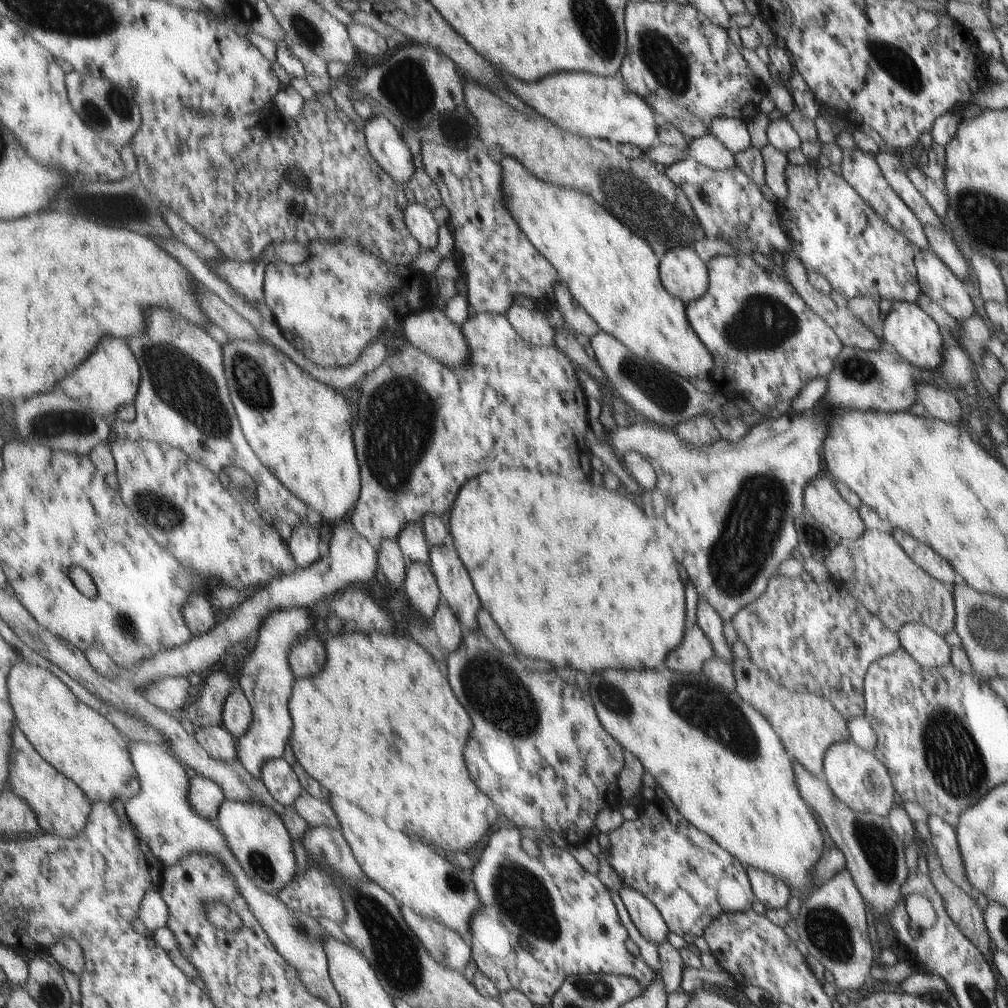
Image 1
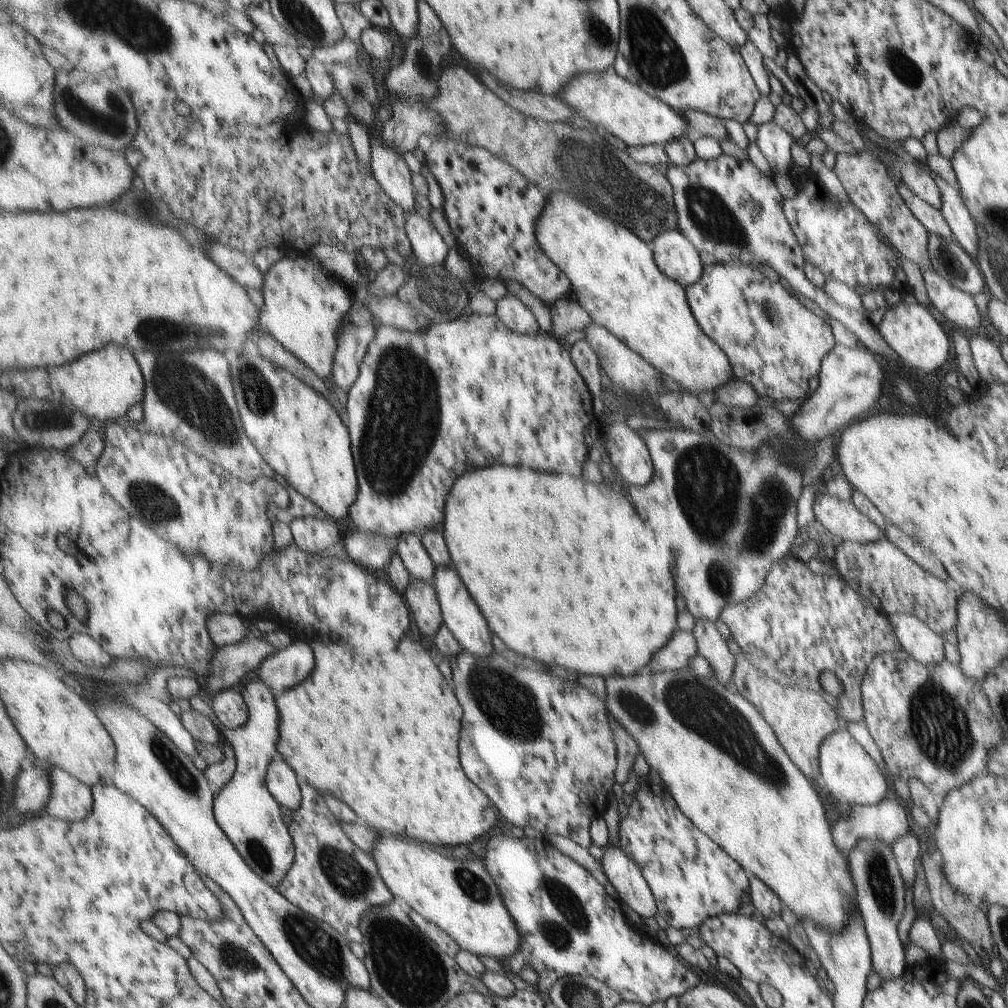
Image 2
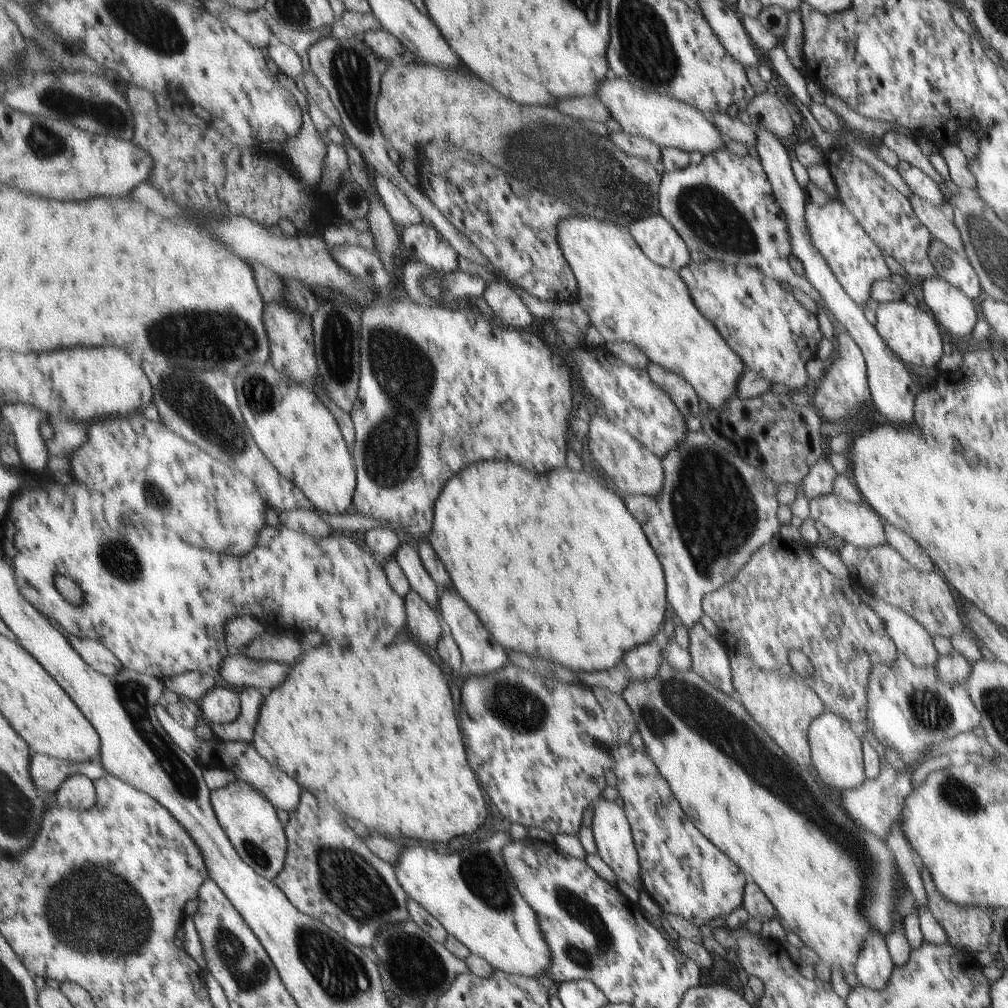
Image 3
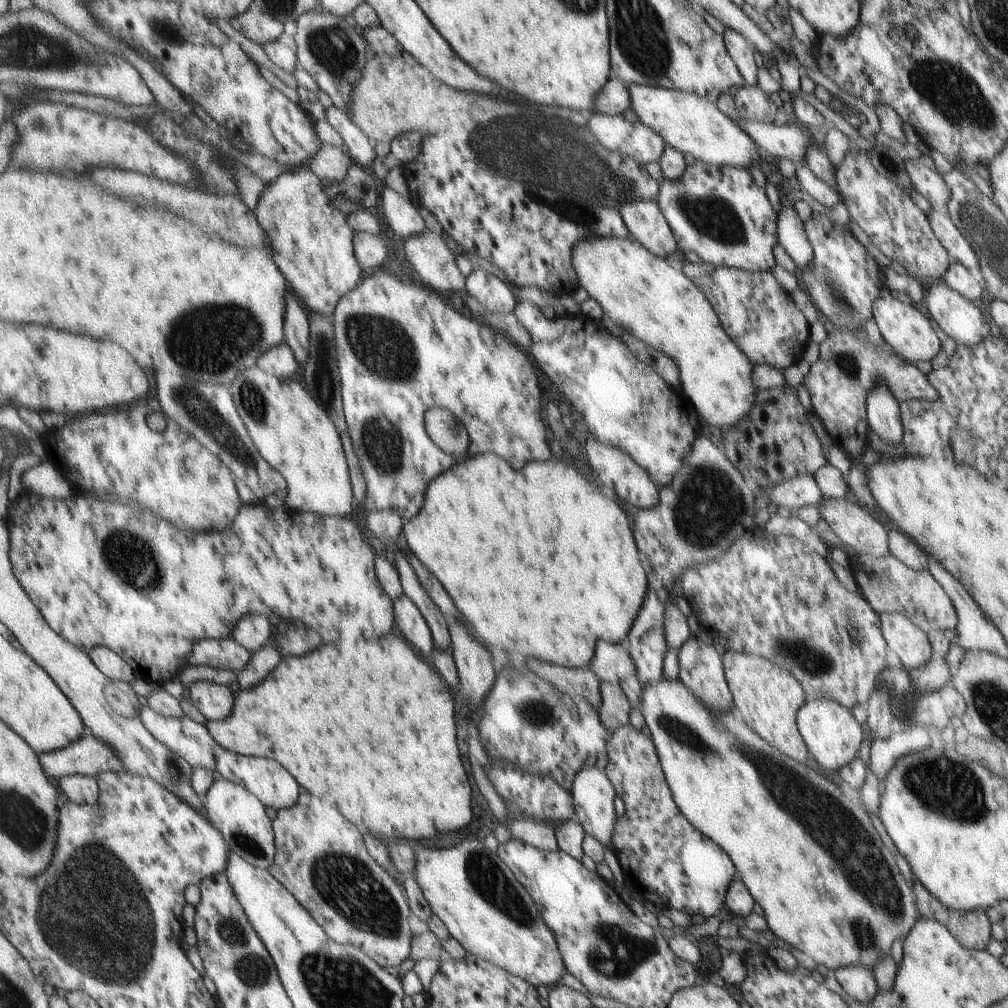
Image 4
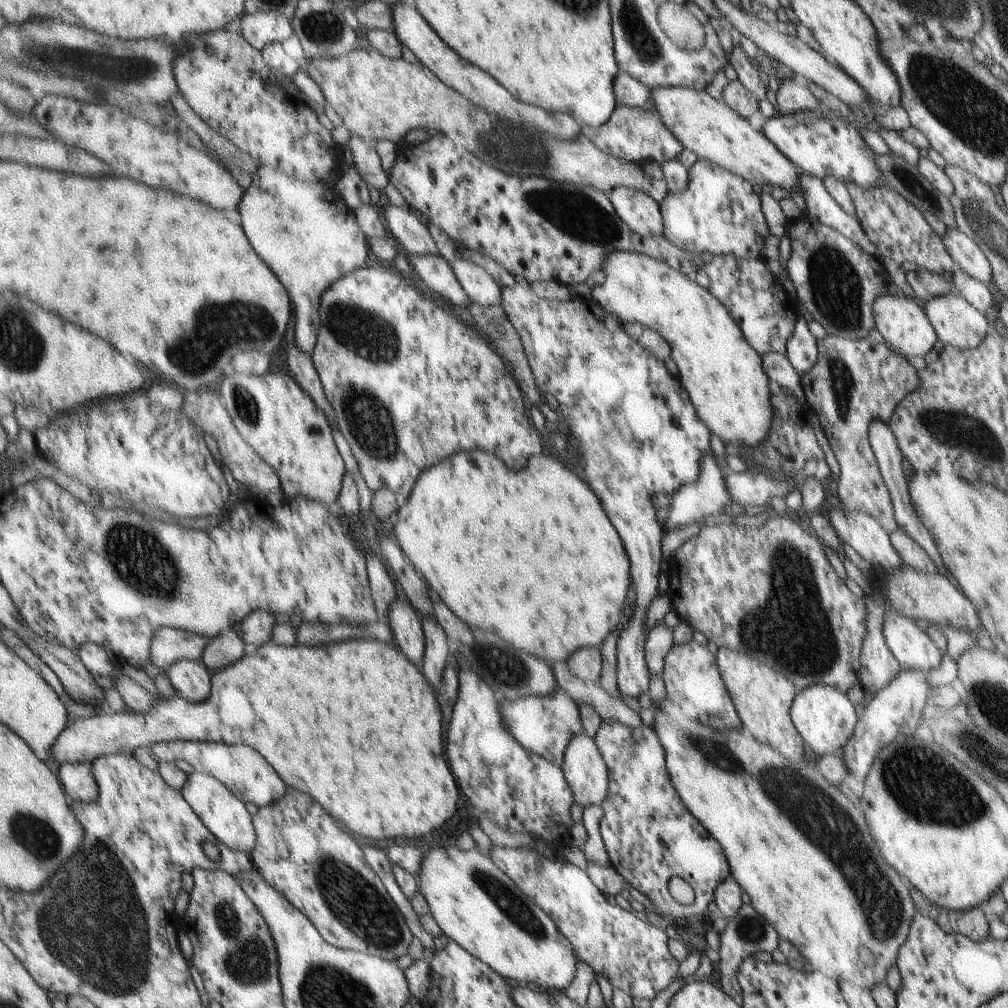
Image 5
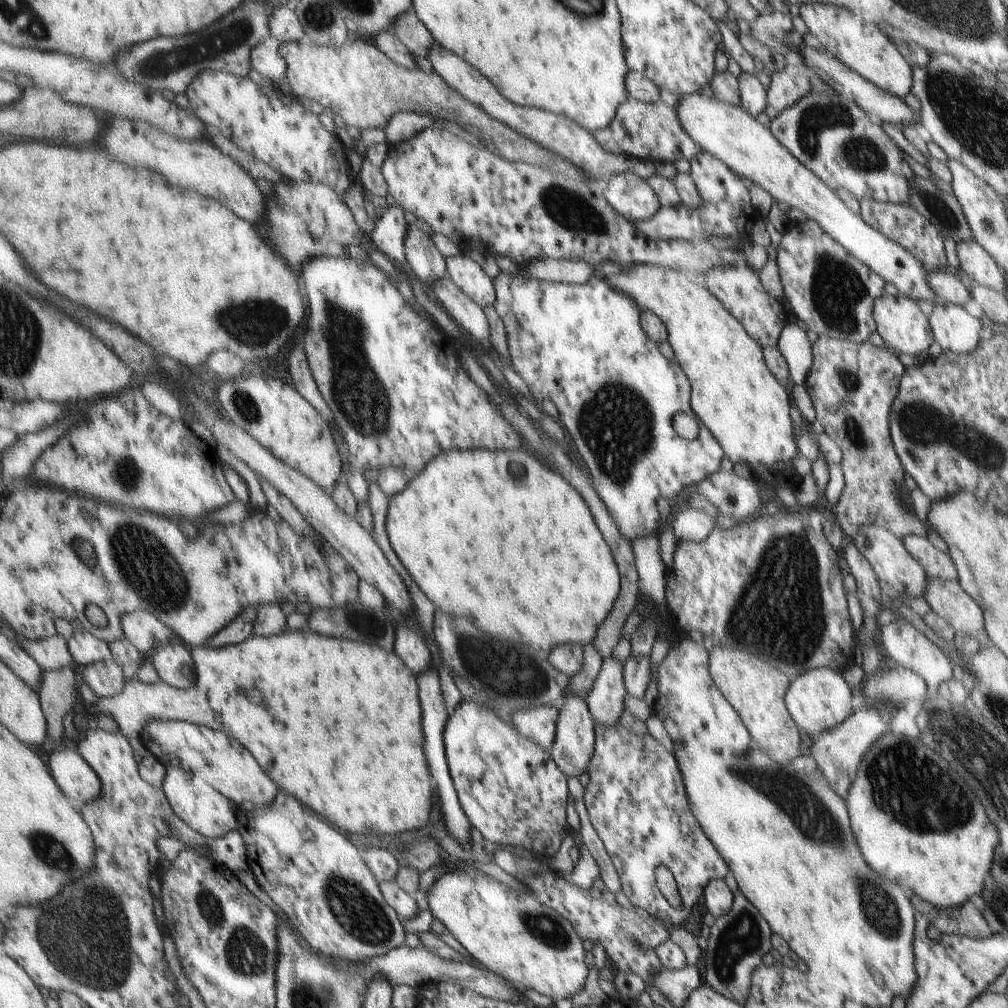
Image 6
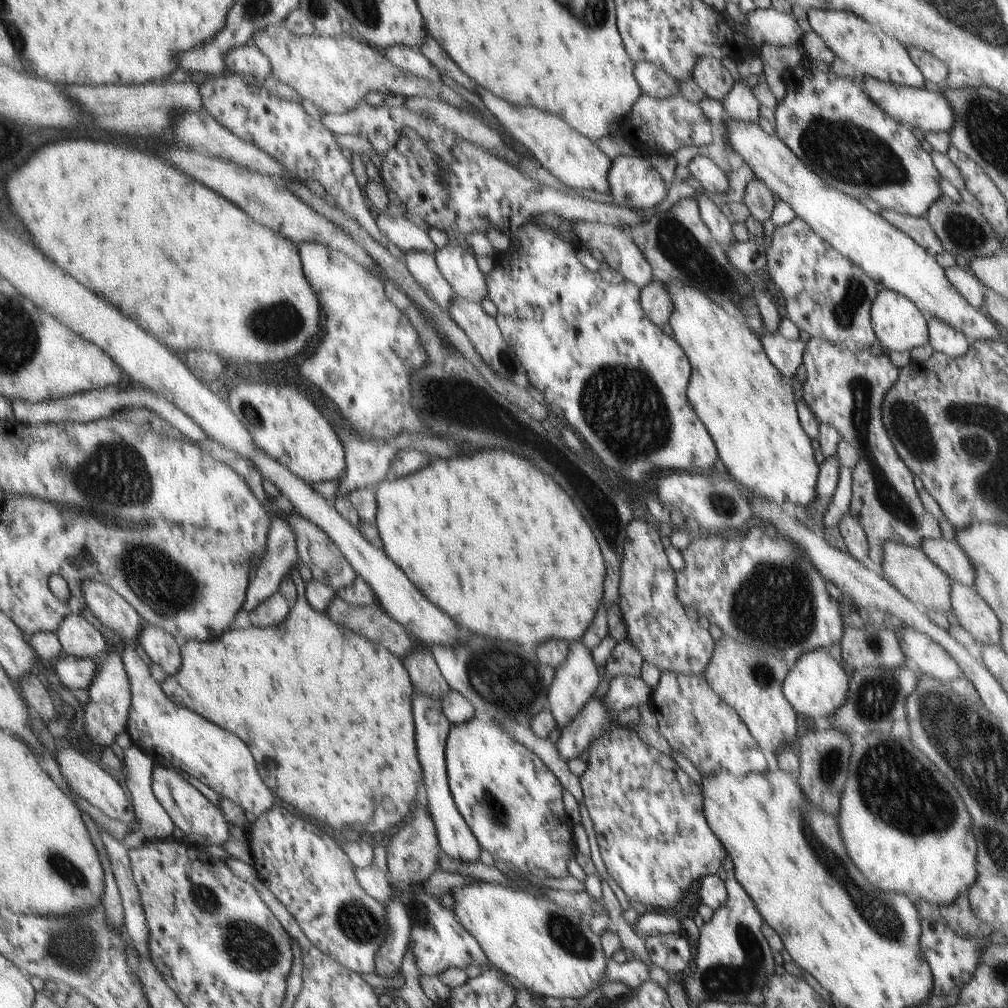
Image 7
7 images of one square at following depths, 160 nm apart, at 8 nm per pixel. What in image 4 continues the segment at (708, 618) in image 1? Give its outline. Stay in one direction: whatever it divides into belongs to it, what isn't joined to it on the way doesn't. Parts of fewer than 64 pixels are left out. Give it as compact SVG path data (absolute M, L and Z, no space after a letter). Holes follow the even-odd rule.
M690 635L678 649L677 679L707 708L715 712L731 708L732 692L724 679L723 658L717 654L712 645L705 645L696 636Z

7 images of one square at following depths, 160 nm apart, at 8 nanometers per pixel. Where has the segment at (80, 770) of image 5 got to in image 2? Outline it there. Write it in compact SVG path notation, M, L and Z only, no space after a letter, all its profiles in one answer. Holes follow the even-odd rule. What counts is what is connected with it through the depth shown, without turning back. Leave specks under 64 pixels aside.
M49 766L52 789L46 813L61 819L66 825L84 821L94 809L92 788L62 768Z

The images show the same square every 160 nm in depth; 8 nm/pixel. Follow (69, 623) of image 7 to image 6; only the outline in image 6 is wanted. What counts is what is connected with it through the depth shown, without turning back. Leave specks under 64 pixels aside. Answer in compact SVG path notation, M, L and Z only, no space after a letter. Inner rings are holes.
M75 625L68 643L76 664L94 665L96 662L108 661L113 658L111 650L104 640L97 638L95 634L79 625Z

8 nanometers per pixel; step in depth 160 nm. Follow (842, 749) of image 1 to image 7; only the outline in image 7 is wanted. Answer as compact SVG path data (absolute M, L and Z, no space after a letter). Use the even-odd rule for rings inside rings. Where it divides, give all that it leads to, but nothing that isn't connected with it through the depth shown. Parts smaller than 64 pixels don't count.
M827 650L809 651L802 654L794 662L791 670L788 670L782 682L782 693L799 716L811 718L811 720L827 718L848 698L847 676L843 668L831 656L827 656Z

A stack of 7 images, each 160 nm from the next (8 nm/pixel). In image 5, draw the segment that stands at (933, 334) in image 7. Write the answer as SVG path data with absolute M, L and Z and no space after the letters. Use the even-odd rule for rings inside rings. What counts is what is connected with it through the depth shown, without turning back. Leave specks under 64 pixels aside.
M951 284L951 290L923 303L928 319L944 345L974 349L987 334L987 320Z

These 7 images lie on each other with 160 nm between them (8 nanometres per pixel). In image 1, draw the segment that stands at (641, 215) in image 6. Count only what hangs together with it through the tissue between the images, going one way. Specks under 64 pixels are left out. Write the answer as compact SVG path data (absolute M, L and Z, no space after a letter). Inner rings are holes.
M679 246L665 250L659 259L665 289L679 297L684 305L696 302L708 291L708 272L705 272L703 262L689 247Z

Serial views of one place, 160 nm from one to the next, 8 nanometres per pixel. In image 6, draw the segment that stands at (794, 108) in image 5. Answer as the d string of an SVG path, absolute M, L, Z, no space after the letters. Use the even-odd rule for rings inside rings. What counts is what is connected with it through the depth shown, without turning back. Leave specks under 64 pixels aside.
M803 65L769 73L770 84L766 91L766 102L777 112L794 105L802 96L810 92L809 70Z

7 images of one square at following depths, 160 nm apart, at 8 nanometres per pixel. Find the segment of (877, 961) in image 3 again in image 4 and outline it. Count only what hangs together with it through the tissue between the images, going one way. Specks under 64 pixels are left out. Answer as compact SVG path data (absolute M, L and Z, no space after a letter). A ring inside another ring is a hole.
M865 965L837 967L833 974L845 996L849 995L857 1002L869 1004L879 991L872 968Z

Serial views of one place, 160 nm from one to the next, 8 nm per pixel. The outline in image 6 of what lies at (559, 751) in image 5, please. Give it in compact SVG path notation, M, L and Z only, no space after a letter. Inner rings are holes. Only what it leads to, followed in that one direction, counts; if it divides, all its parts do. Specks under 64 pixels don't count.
M537 706L521 709L513 717L513 722L525 738L549 752L556 742L559 719L560 707Z

